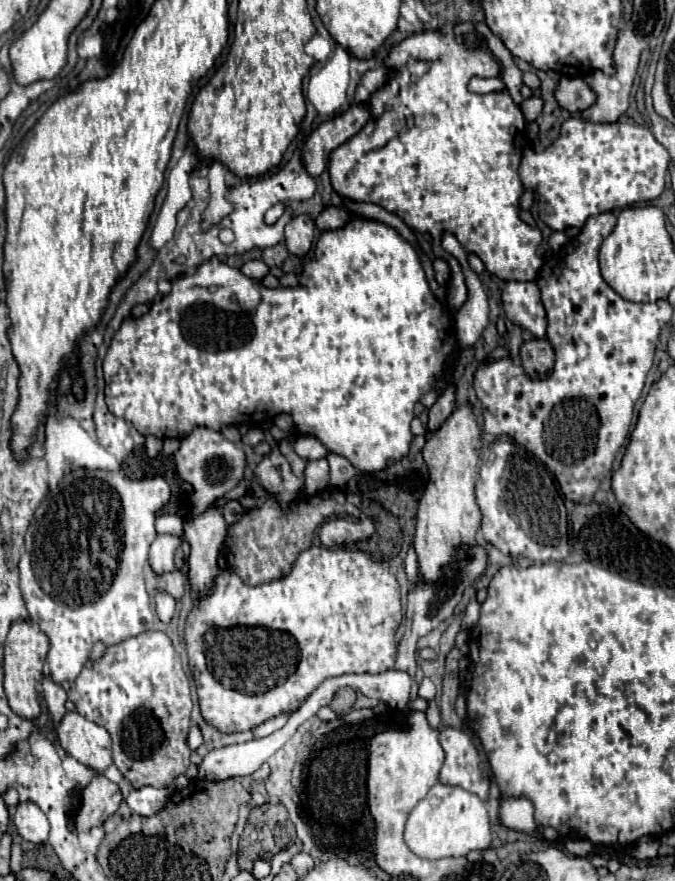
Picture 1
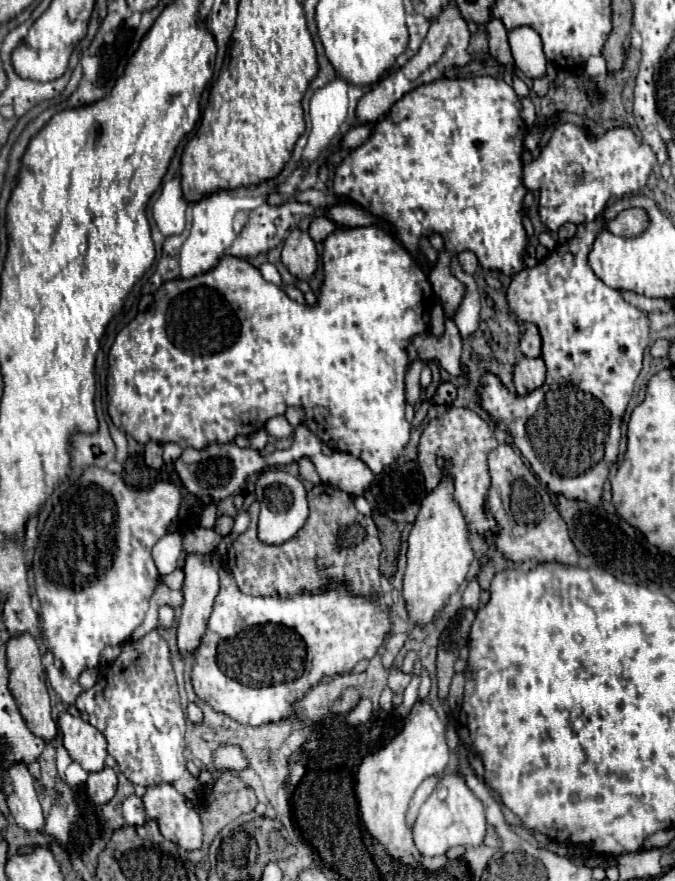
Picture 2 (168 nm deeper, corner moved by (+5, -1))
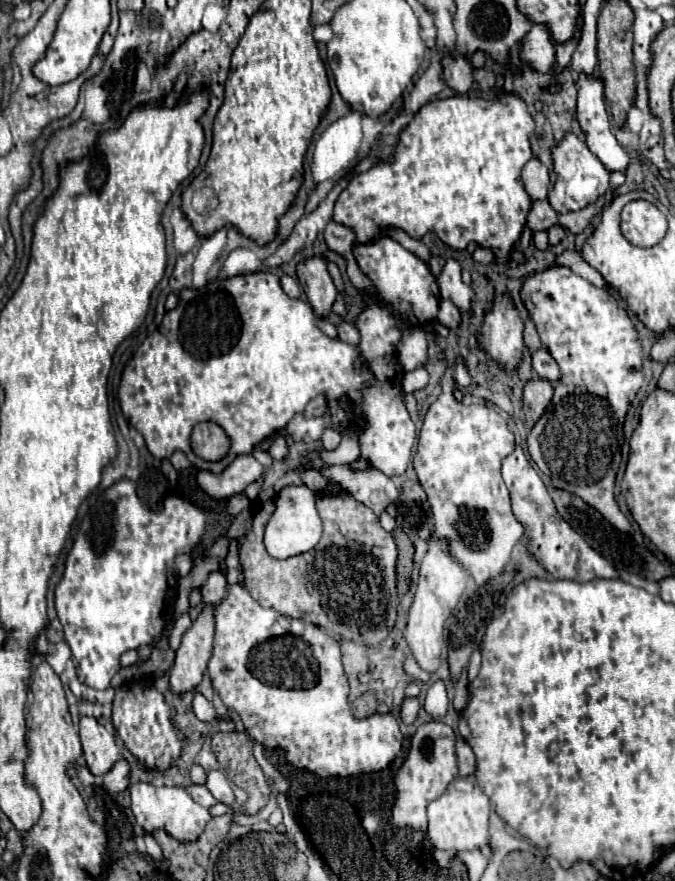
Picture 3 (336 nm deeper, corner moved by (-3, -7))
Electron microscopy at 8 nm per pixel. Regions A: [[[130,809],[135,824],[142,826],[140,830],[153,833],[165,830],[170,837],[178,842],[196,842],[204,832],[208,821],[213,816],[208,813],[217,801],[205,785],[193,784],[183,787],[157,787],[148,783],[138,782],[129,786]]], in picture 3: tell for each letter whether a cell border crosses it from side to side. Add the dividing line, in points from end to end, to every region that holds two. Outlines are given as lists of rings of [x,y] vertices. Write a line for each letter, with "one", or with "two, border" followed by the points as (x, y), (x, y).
A: two, border (184, 788), (195, 801), (207, 809)

